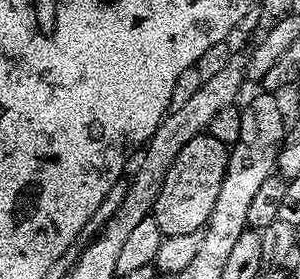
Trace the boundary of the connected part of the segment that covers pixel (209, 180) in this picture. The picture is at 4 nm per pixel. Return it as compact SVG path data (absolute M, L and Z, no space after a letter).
M209 134L192 138L192 142L187 142L184 150L176 154L176 162L172 162L164 178L164 186L160 186L160 194L156 198L152 213L163 237L201 233L206 227L208 218L212 214L212 206L216 206L220 186L226 177L229 157L228 145L212 138Z

